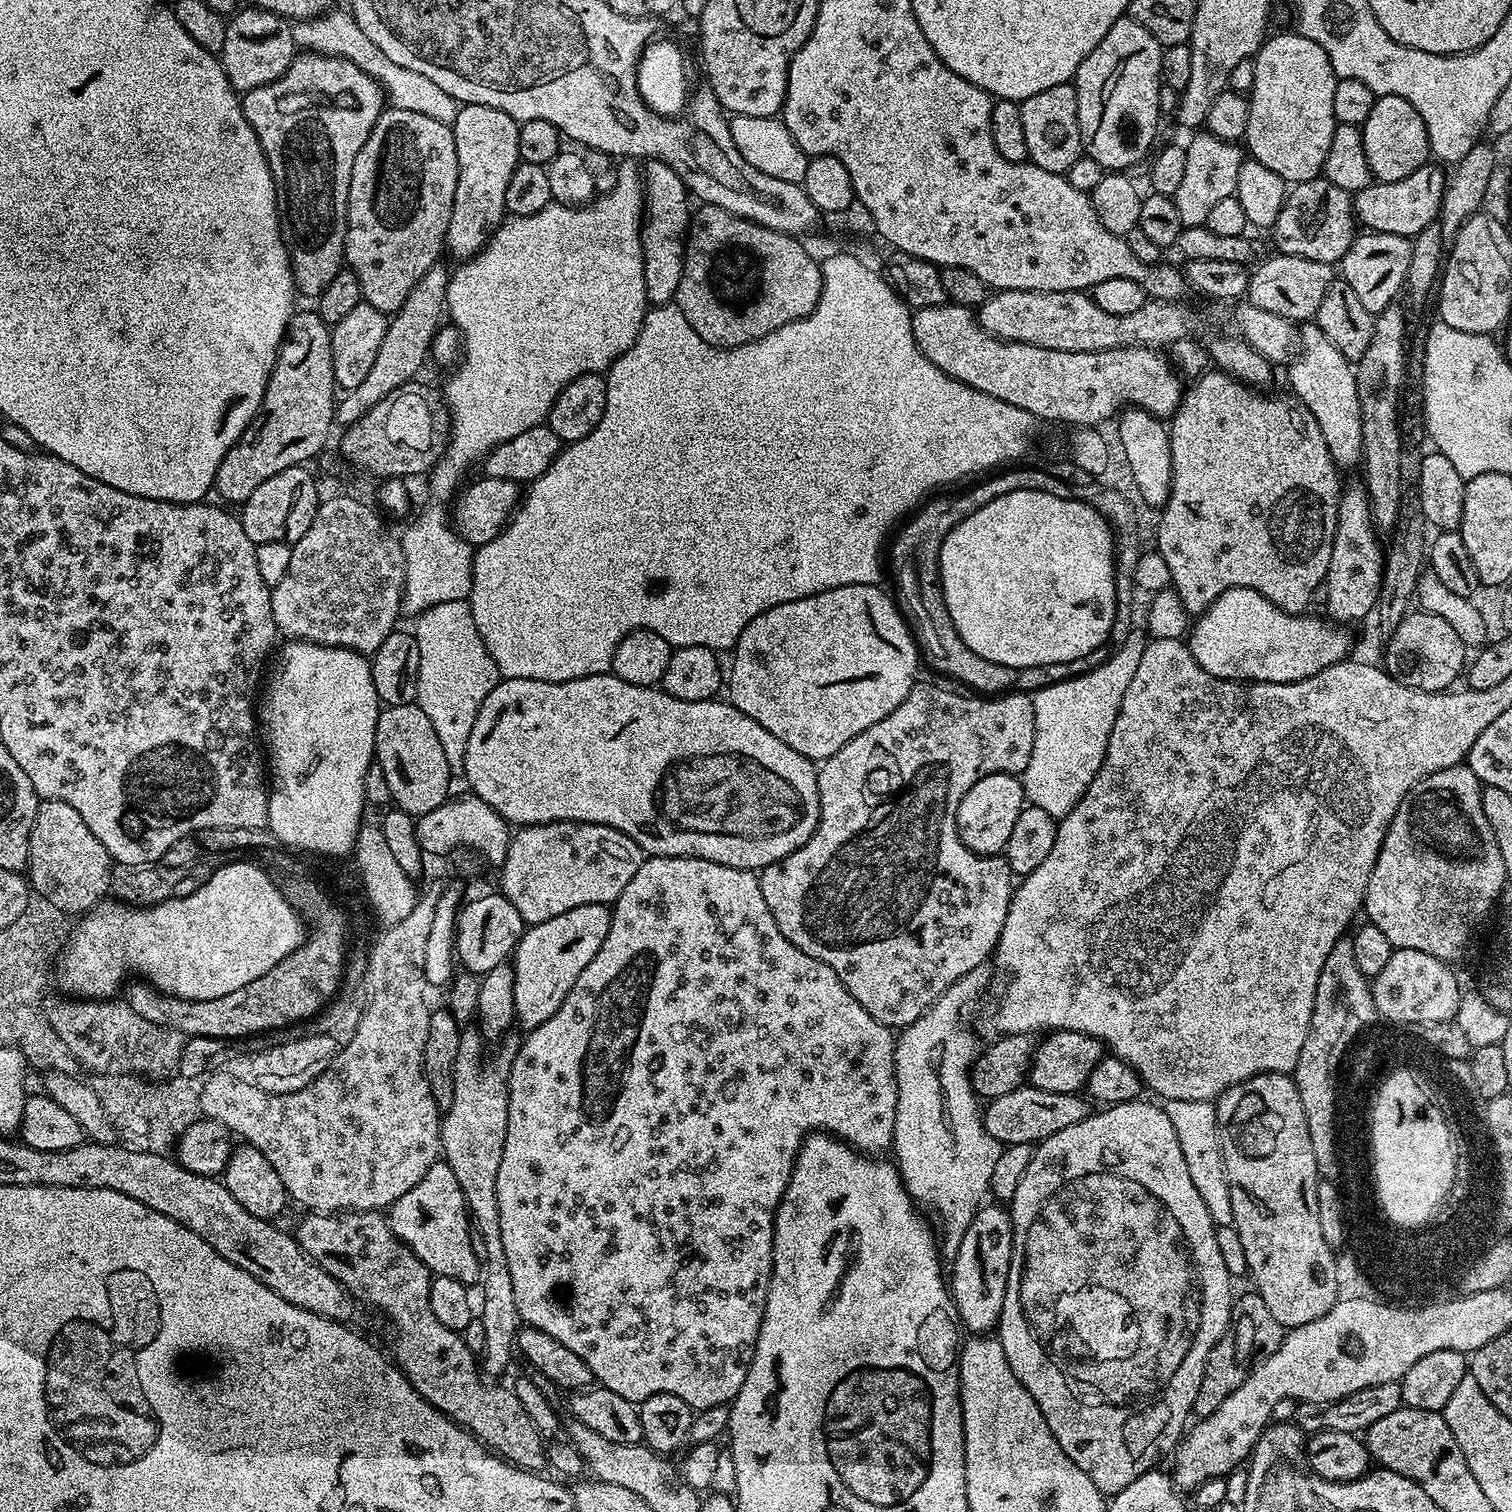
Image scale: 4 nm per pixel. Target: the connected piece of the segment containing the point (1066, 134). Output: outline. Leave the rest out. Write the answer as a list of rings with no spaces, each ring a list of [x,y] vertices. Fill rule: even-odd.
[[[1075,83],[1050,86],[1050,90],[1042,90],[1042,94],[1034,94],[1034,98],[1026,98],[1020,104],[1020,113],[1022,114],[1022,127],[1026,133],[1028,160],[1031,163],[1037,164],[1042,170],[1064,174],[1069,171],[1067,168],[1075,166],[1076,159],[1081,159],[1082,145],[1078,126],[1078,98]]]

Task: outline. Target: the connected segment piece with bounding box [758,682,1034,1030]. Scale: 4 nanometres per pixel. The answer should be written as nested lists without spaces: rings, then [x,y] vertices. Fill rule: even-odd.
[[[917,682],[910,694],[906,694],[902,703],[890,714],[886,714],[882,722],[874,722],[874,726],[862,730],[862,734],[846,742],[846,746],[842,746],[838,754],[823,761],[816,774],[820,799],[820,824],[816,827],[816,832],[798,850],[786,854],[786,858],[759,869],[758,872],[762,898],[766,898],[766,906],[770,906],[774,922],[778,922],[778,930],[782,930],[782,934],[786,934],[786,938],[794,942],[798,950],[802,950],[802,954],[810,954],[810,958],[826,962],[826,966],[830,966],[830,970],[838,974],[853,998],[878,1022],[893,1030],[903,1030],[913,1024],[954,982],[961,980],[970,970],[981,967],[985,963],[984,959],[987,956],[989,959],[995,953],[1014,891],[1014,873],[1008,861],[1000,854],[978,856],[971,852],[958,834],[956,815],[966,790],[970,790],[974,782],[990,774],[1022,774],[1026,770],[1030,754],[1034,750],[1032,696],[1019,690],[1000,694],[995,698],[960,692],[939,688],[936,684]]]

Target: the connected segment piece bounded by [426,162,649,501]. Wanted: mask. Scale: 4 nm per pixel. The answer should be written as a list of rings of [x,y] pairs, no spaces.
[[[624,162],[617,167],[616,181],[614,186],[608,192],[601,192],[595,198],[588,201],[583,206],[569,206],[567,204],[557,204],[555,202],[547,204],[542,210],[538,210],[538,214],[530,214],[529,216],[514,216],[509,215],[505,219],[504,223],[496,226],[495,232],[493,232],[491,238],[488,239],[488,243],[484,245],[482,251],[477,252],[471,260],[461,263],[460,269],[453,271],[448,278],[448,306],[446,309],[447,315],[450,317],[451,323],[455,328],[460,331],[460,339],[462,341],[462,359],[458,367],[451,373],[452,377],[448,380],[448,385],[443,385],[442,391],[445,400],[448,402],[448,412],[452,415],[452,434],[448,438],[448,449],[444,451],[444,458],[439,460],[432,471],[427,473],[426,481],[428,480],[428,488],[432,491],[432,496],[436,500],[448,500],[451,501],[453,497],[457,495],[458,489],[465,483],[464,475],[468,472],[468,467],[472,463],[483,461],[484,457],[488,455],[488,452],[492,448],[497,447],[500,443],[506,442],[507,439],[515,438],[524,430],[529,430],[531,427],[537,427],[539,424],[545,423],[548,418],[548,411],[552,408],[552,404],[558,398],[558,394],[568,385],[570,382],[574,382],[574,378],[578,378],[582,374],[590,374],[591,372],[599,372],[601,374],[607,373],[608,369],[612,366],[612,361],[617,360],[622,354],[626,354],[626,350],[630,350],[630,346],[634,346],[634,342],[638,338],[640,328],[644,324],[644,313],[649,307],[648,299],[646,298],[646,282],[644,281],[644,254],[642,252],[642,242],[640,240],[640,232],[642,229],[642,217],[644,214],[644,182],[642,179],[642,172],[639,167],[635,168],[635,163]]]

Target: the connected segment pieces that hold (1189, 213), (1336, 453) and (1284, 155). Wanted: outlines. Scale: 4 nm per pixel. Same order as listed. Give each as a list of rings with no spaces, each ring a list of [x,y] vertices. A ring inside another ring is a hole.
[[[1207,130],[1196,135],[1200,134],[1201,136],[1194,137],[1184,148],[1186,171],[1182,174],[1182,182],[1174,197],[1178,206],[1178,218],[1182,218],[1185,228],[1204,225],[1215,204],[1222,202],[1222,198],[1236,195],[1238,186],[1238,170],[1242,159],[1241,145],[1212,136]]]
[[[1314,322],[1305,323],[1299,329],[1298,344],[1302,351],[1286,368],[1288,384],[1292,387],[1289,388],[1291,395],[1297,396],[1306,410],[1314,414],[1322,429],[1322,438],[1326,438],[1326,450],[1330,450],[1330,458],[1337,469],[1345,470],[1344,468],[1352,468],[1355,464],[1357,467],[1364,455],[1364,443],[1355,367]]]
[[[1292,30],[1281,36],[1269,35],[1256,53],[1254,63],[1252,92],[1248,102],[1250,122],[1246,137],[1246,148],[1248,144],[1252,151],[1249,152],[1251,159],[1274,170],[1274,174],[1278,174],[1289,185],[1317,179],[1324,171],[1326,154],[1330,154],[1330,142],[1337,125],[1334,118],[1334,86],[1338,77],[1331,68],[1330,58],[1318,43]]]

